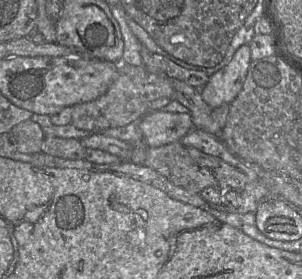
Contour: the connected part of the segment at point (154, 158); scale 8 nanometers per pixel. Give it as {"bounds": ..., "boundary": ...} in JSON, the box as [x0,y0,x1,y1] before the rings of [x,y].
{"bounds":[143,141,218,194],"boundary":[[[180,141],[147,147],[143,165],[155,170],[174,185],[195,194],[206,187],[218,187],[213,171],[198,165]]]}

